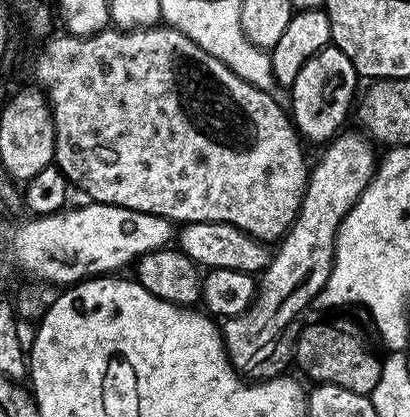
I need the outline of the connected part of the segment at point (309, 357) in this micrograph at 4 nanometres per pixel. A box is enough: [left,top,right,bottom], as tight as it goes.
[295,323,382,397]

